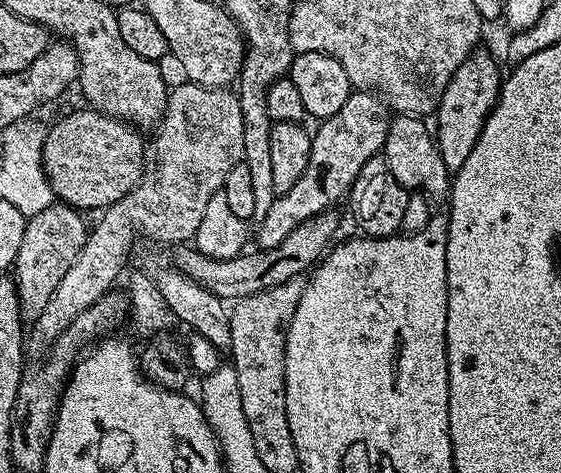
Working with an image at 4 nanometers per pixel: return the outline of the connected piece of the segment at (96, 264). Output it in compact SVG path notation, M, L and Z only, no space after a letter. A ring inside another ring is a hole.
M188 80L182 86L174 85L169 91L169 109L165 111L163 127L169 133L170 146L152 147L145 156L145 170L139 184L123 200L105 207L97 227L88 231L75 264L67 268L59 288L51 292L47 308L32 319L23 342L26 355L40 359L68 328L71 320L79 316L95 300L114 289L113 281L121 274L133 237L142 234L157 242L189 244L199 232L199 220L203 220L203 208L207 200L219 193L227 180L227 172L242 157L243 113L238 95L229 88L197 86ZM181 194L181 210L177 210L177 197ZM41 354L41 355L40 355Z

